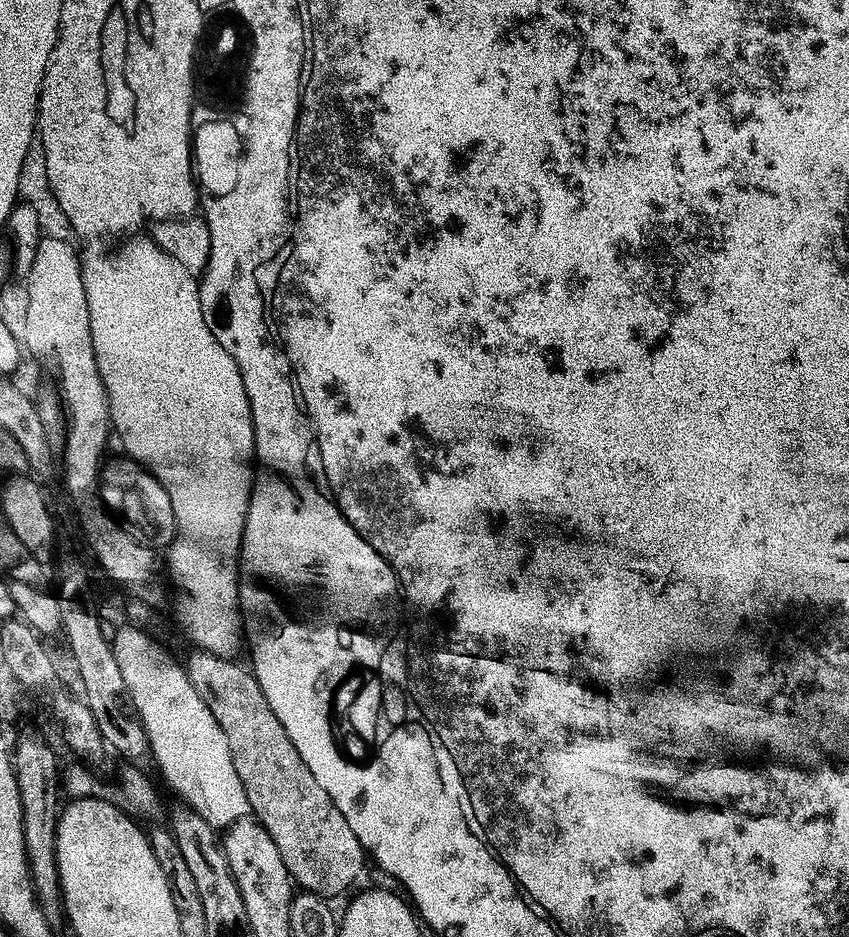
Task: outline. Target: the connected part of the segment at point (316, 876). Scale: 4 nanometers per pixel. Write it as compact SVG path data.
M193 651L187 667L200 668L200 680L195 681L198 694L206 706L214 714L222 734L226 734L226 742L230 742L230 754L234 762L234 770L238 770L238 778L242 778L242 786L246 790L246 798L252 807L252 816L274 838L282 861L286 862L286 870L293 881L300 884L305 893L321 898L340 896L364 872L366 853L358 842L358 834L350 830L350 822L342 818L342 810L334 806L330 794L318 786L314 774L310 774L310 766L302 762L302 754L294 750L294 742L290 742L290 734L282 730L282 722L278 722L274 710L270 710L270 702L266 702L266 694L262 694L262 686L255 675L247 667L231 664L231 659L215 656L213 652Z

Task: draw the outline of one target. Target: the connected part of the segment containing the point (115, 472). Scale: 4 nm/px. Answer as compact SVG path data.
M130 458L107 463L101 473L98 496L103 507L112 513L128 535L155 550L171 547L176 539L177 519L170 496L157 479Z

